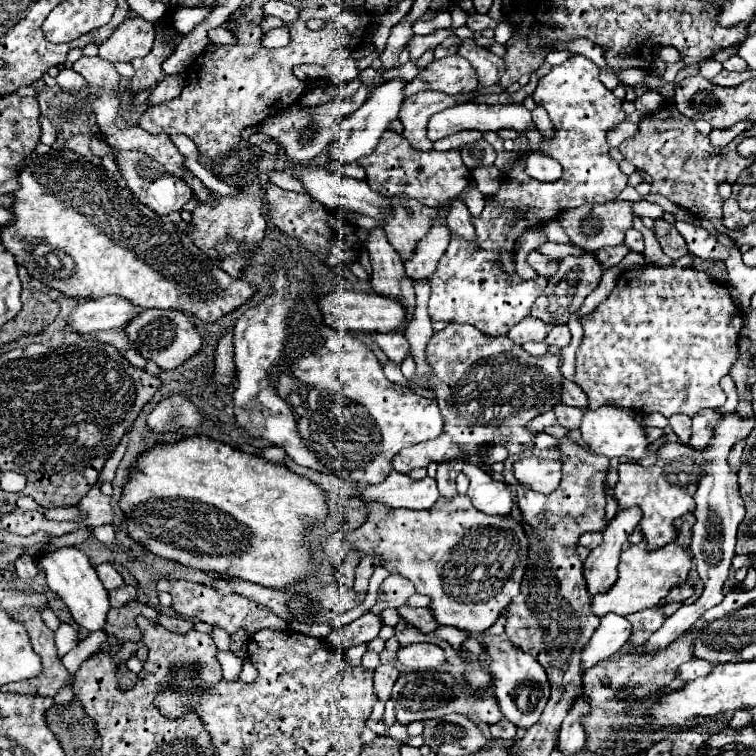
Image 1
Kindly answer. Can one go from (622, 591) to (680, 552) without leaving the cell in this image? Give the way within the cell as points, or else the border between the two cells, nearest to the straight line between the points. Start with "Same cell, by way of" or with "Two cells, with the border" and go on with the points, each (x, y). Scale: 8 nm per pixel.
Same cell, by way of (639, 569)

